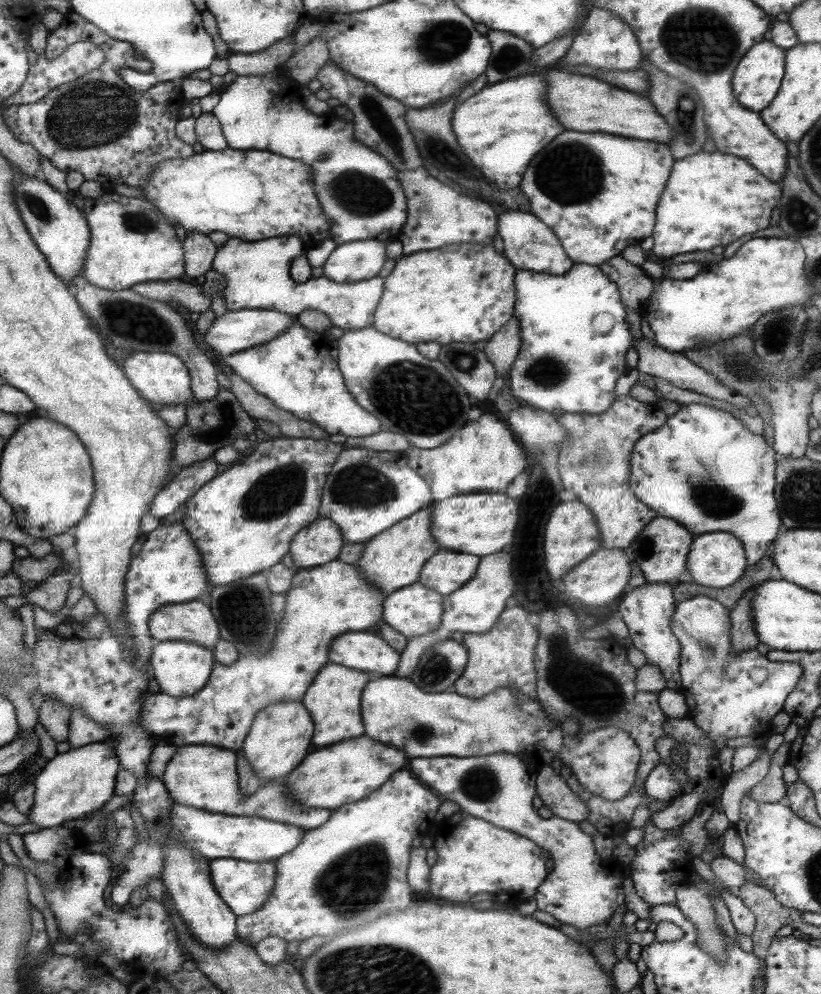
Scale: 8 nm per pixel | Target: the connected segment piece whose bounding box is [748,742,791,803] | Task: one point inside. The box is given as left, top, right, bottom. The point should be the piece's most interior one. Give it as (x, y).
(772, 789)

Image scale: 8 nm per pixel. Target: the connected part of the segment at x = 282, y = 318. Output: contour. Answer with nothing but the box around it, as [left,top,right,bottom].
[202,309,298,357]

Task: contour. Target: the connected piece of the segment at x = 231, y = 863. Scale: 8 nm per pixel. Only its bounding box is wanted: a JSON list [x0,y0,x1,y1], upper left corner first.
[209,858,277,916]

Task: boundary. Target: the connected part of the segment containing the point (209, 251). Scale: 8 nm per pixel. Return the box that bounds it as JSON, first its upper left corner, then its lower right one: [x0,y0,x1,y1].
[184,232,219,281]

